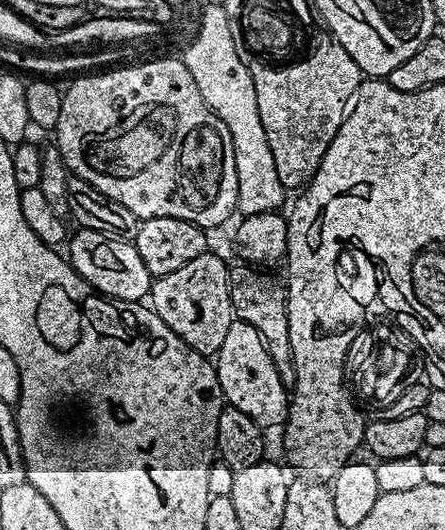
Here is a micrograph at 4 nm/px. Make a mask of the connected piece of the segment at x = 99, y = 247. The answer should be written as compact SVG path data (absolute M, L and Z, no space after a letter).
M79 228L70 235L65 254L72 268L94 290L112 300L142 303L151 293L153 275L145 268L145 260L141 260L134 242L122 242L110 234Z

